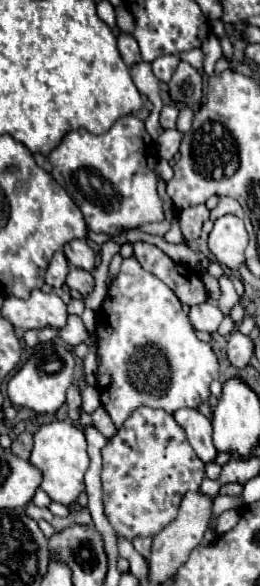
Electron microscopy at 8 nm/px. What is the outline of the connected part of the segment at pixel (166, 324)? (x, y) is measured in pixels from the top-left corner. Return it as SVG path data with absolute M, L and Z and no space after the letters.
M135 258L123 260L119 276L109 286L107 298L103 306L97 310L97 346L99 346L101 402L103 408L111 414L111 420L115 422L117 428L141 404L151 408L163 408L169 414L173 414L183 406L197 408L211 396L209 392L211 380L219 378L219 360L211 344L201 342L195 336L195 330L179 298L165 282L143 270Z

